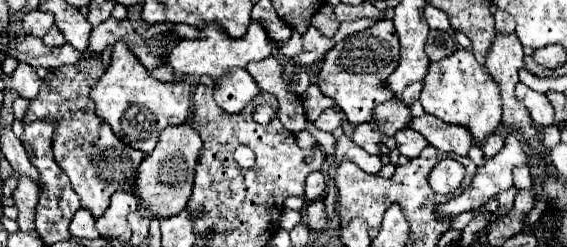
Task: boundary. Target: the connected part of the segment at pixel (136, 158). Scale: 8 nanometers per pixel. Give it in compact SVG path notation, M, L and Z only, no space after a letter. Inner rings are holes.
M90 56L90 60L80 60L78 64L66 64L48 70L42 80L40 92L26 110L26 120L34 122L38 118L54 118L58 122L54 136L54 158L64 174L70 178L74 192L80 196L80 206L90 210L94 218L100 218L114 192L134 192L136 174L146 158L142 150L124 144L112 128L96 116L96 104L90 98L92 86L106 72L102 58Z

